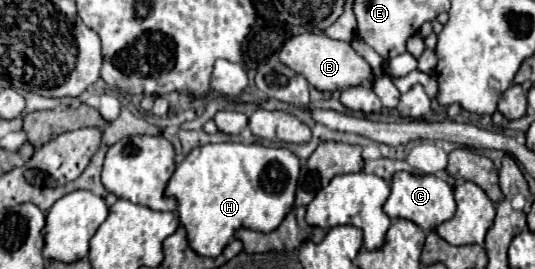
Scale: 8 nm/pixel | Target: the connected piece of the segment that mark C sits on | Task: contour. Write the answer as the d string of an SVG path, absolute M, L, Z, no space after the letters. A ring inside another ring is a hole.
M398 172L392 178L390 188L392 188L392 194L384 204L384 212L390 218L412 220L422 230L436 230L442 222L450 220L456 212L456 202L454 202L454 194L452 194L450 184L432 176L432 174L416 176L416 174L410 174L410 172Z

